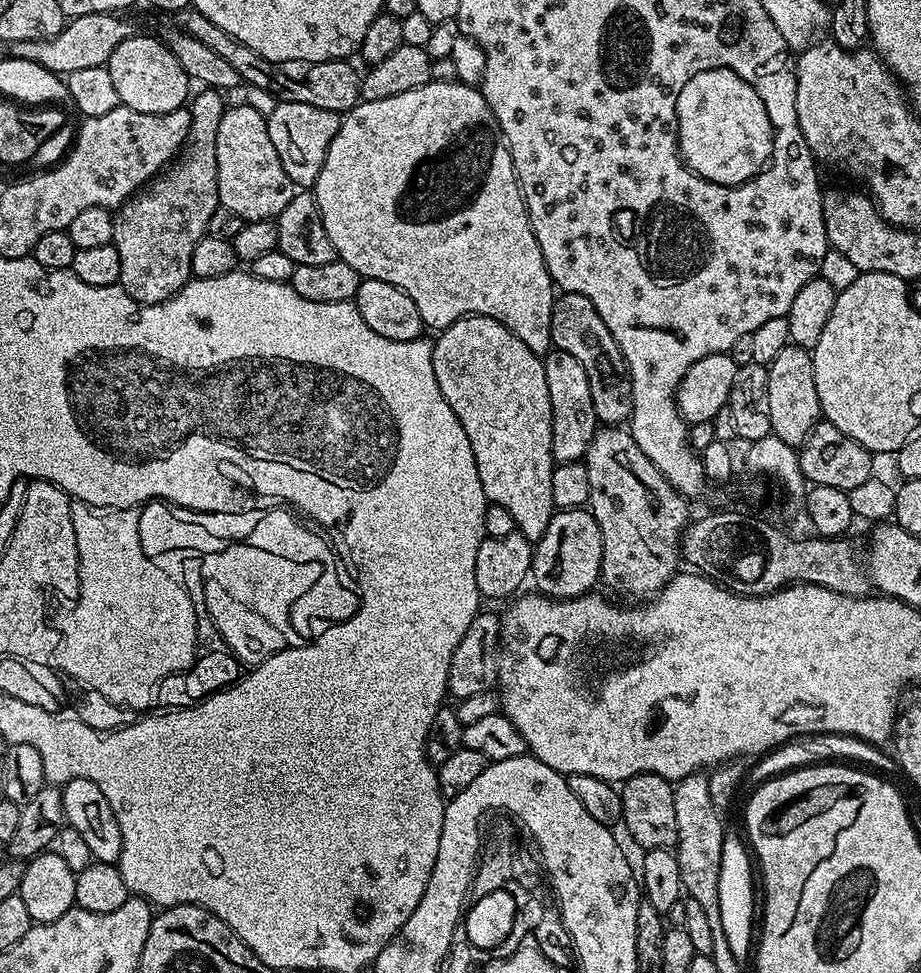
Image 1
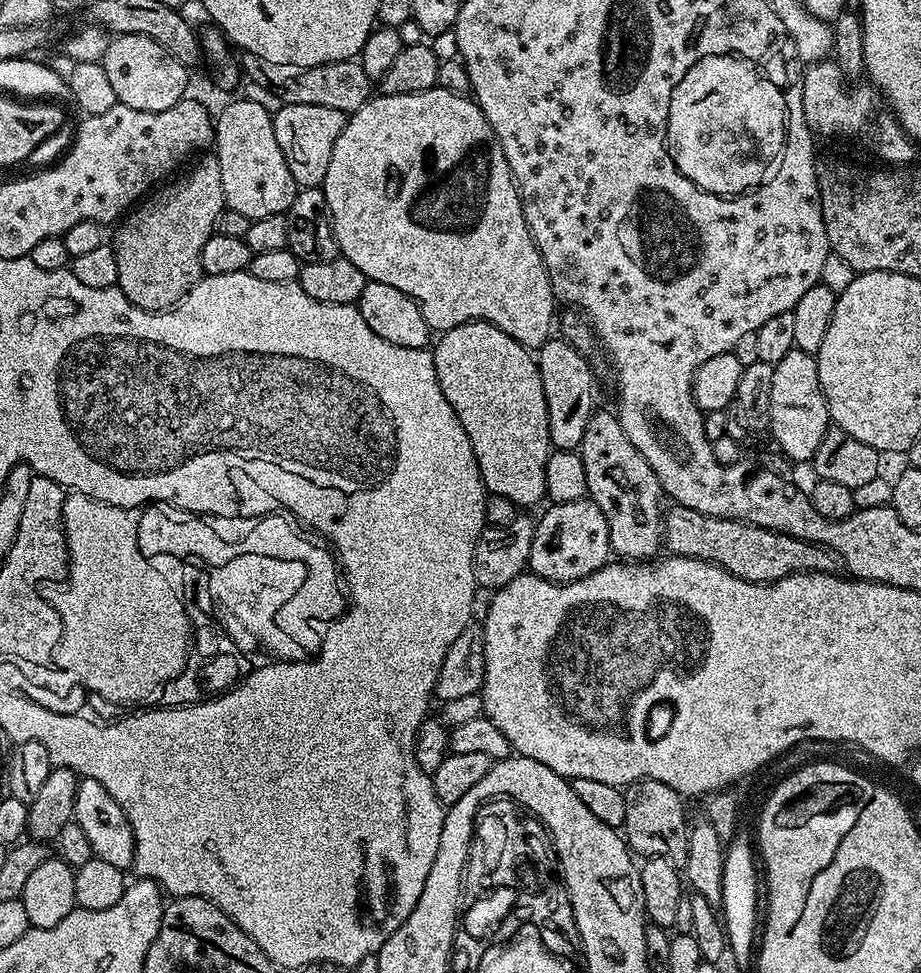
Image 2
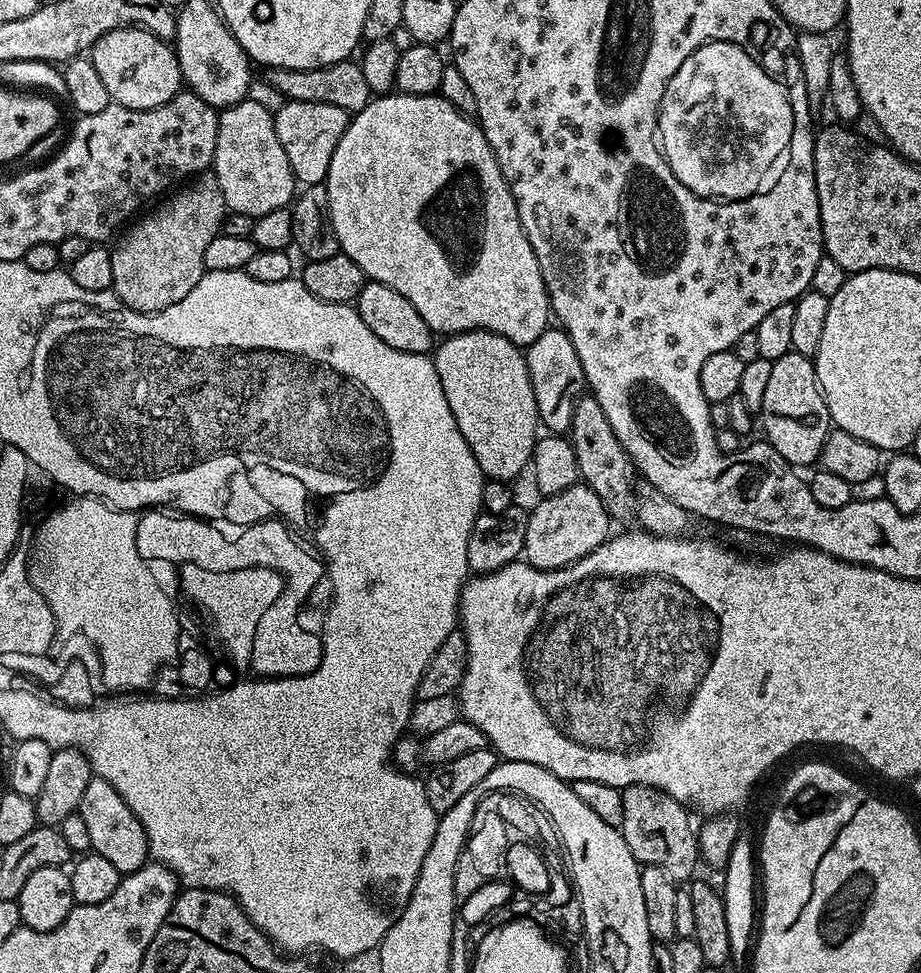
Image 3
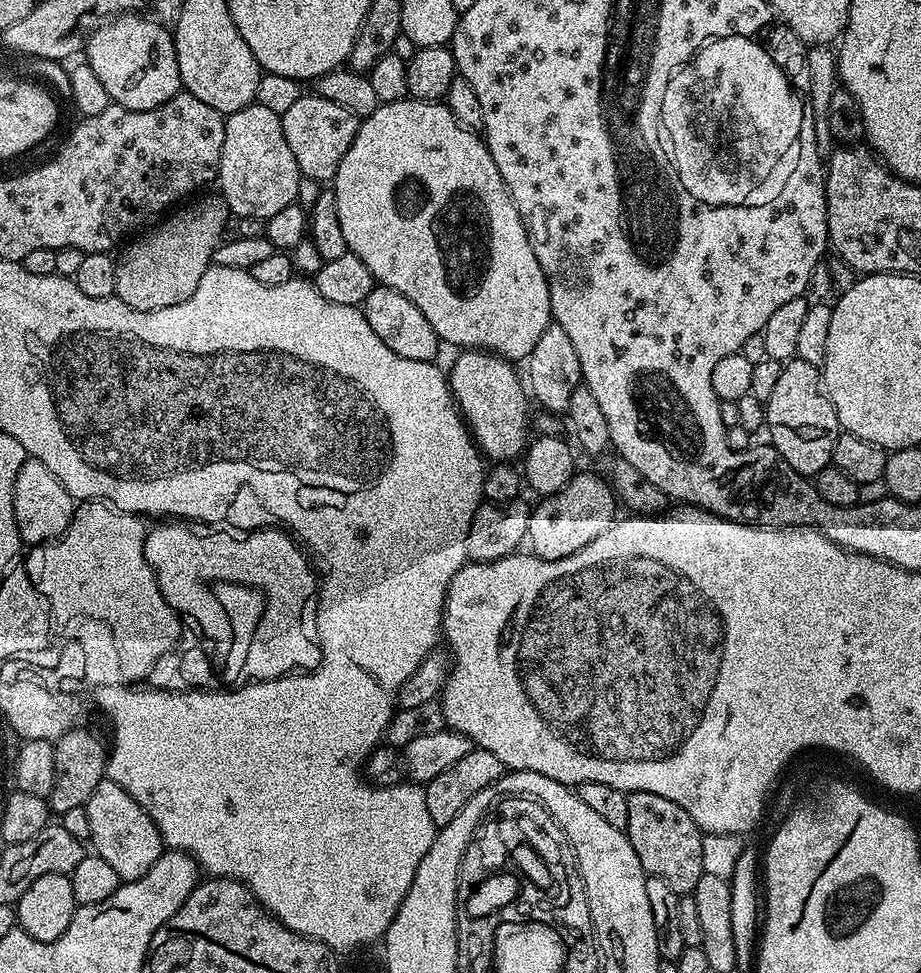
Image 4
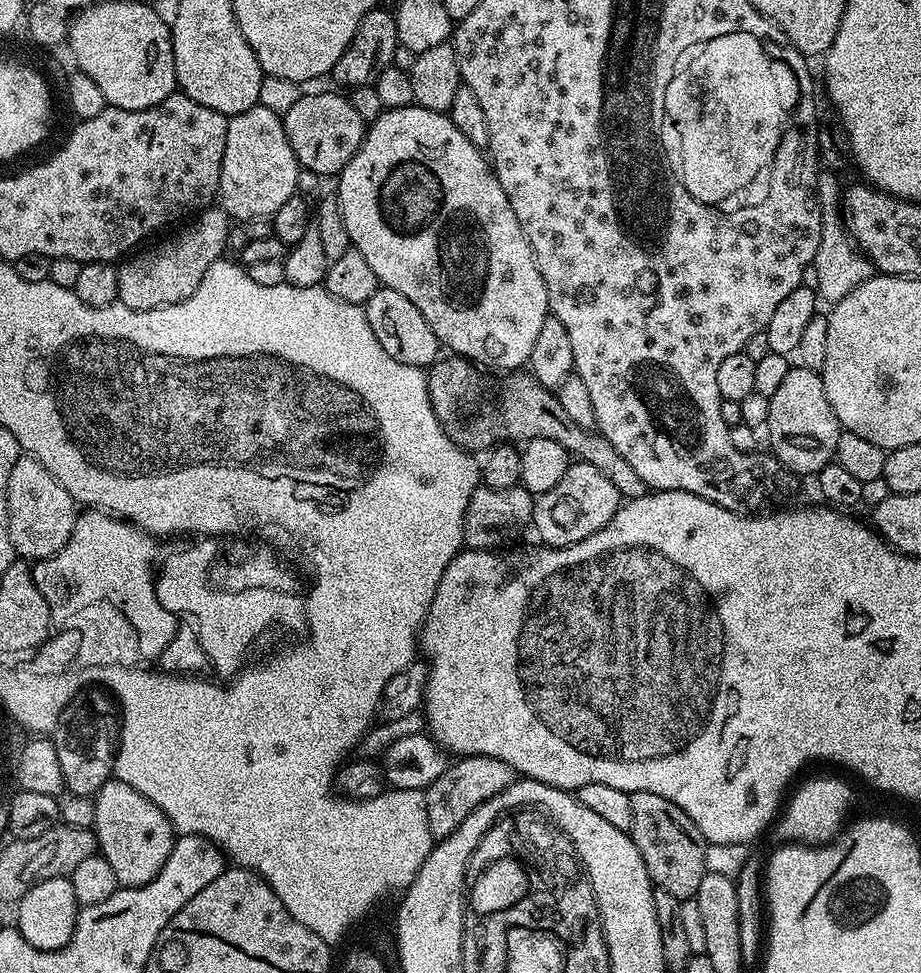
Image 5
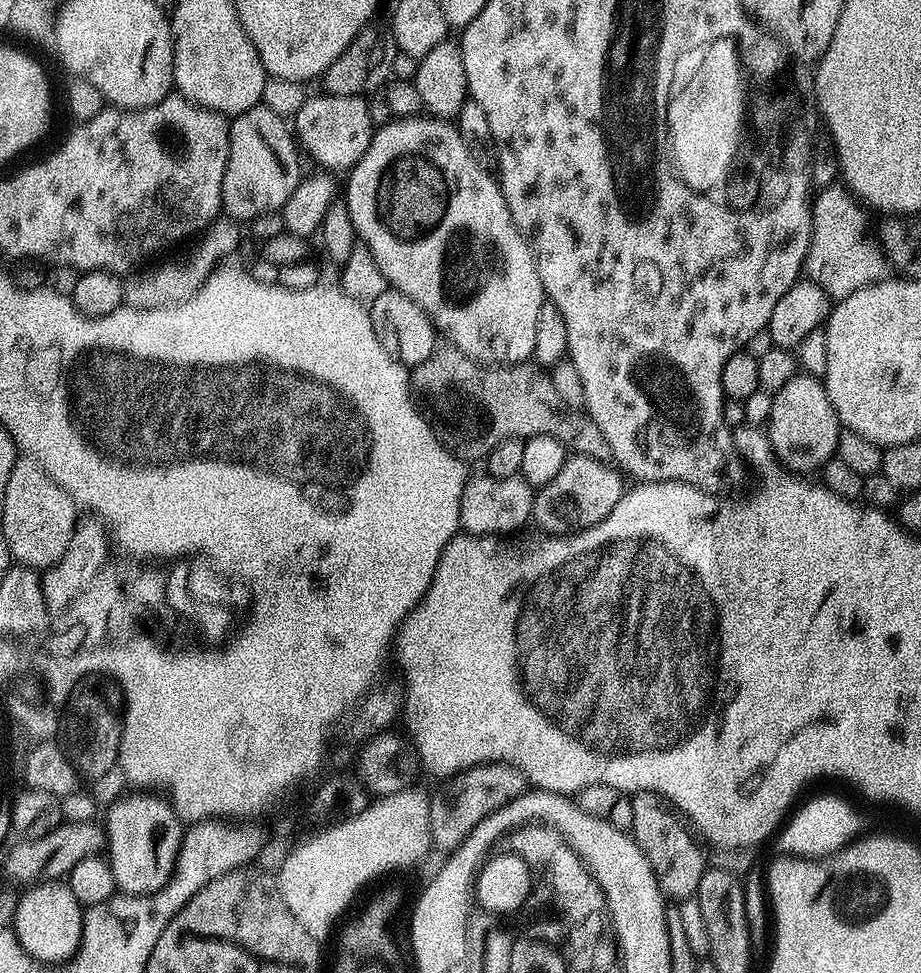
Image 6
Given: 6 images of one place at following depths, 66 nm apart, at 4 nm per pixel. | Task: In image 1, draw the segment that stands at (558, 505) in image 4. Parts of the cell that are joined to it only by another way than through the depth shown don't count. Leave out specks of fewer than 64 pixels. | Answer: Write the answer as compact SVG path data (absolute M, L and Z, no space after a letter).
M587 507L562 508L552 513L546 532L534 544L532 553L531 583L536 583L535 591L557 600L570 600L574 596L591 593L595 584L600 580L602 566L602 530L598 530L598 522L592 517Z

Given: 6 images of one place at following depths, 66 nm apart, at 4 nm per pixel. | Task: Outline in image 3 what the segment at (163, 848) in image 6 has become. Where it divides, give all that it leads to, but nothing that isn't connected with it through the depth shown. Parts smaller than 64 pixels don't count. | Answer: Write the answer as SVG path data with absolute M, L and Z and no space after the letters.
M93 778L90 786L86 786L86 794L82 794L79 813L82 822L86 822L92 851L102 858L107 858L114 865L114 870L127 874L137 872L143 864L149 863L146 830L142 822L138 822L134 810L126 806L126 802L120 797L118 790L110 786L110 782Z

